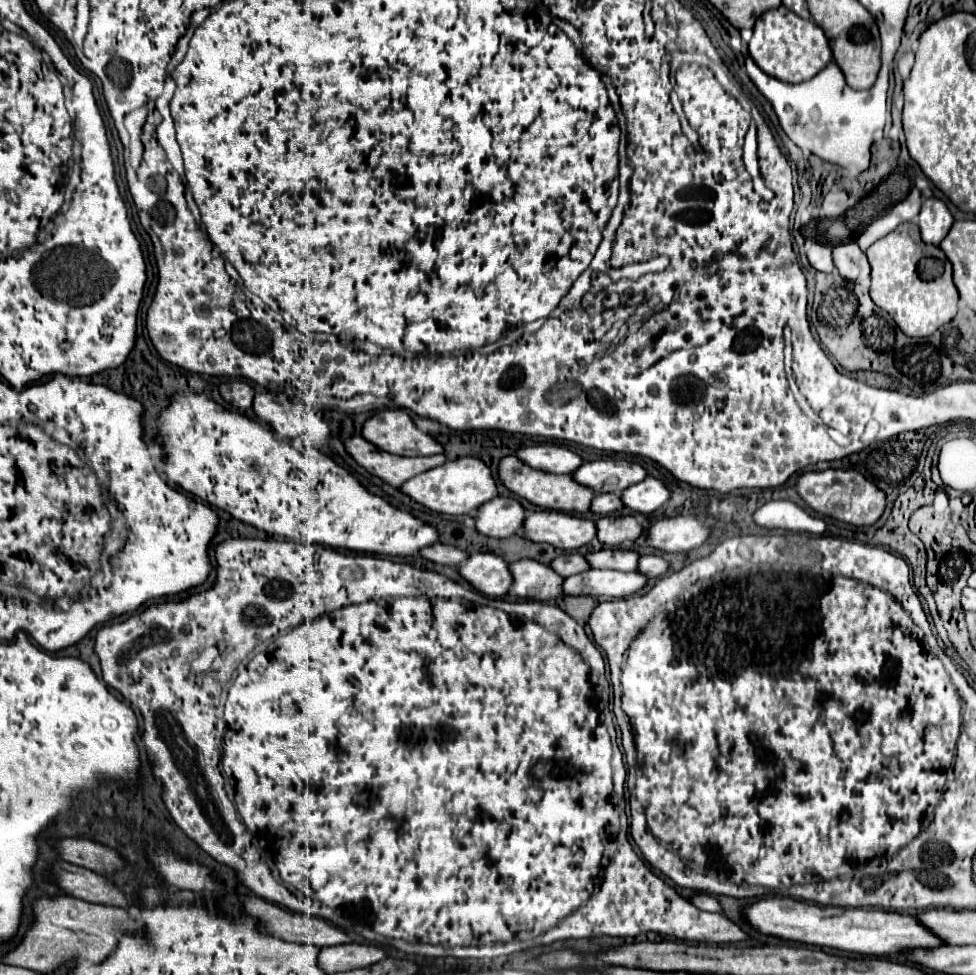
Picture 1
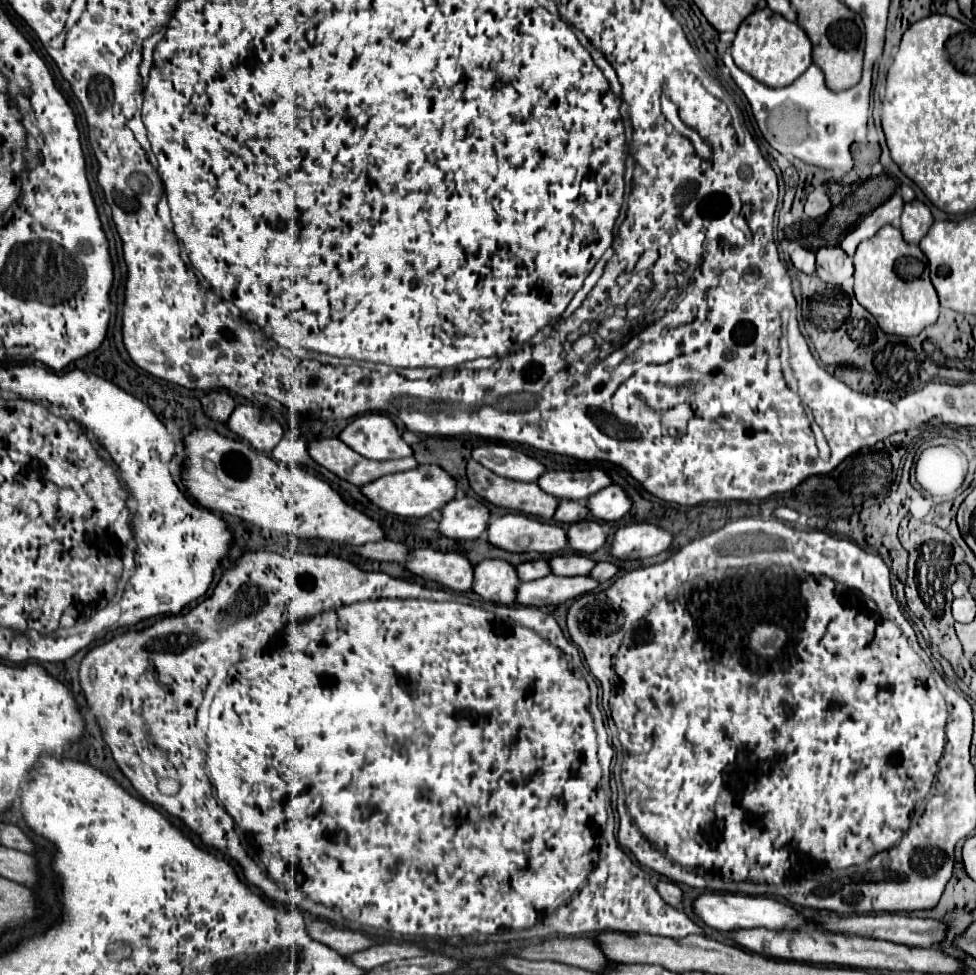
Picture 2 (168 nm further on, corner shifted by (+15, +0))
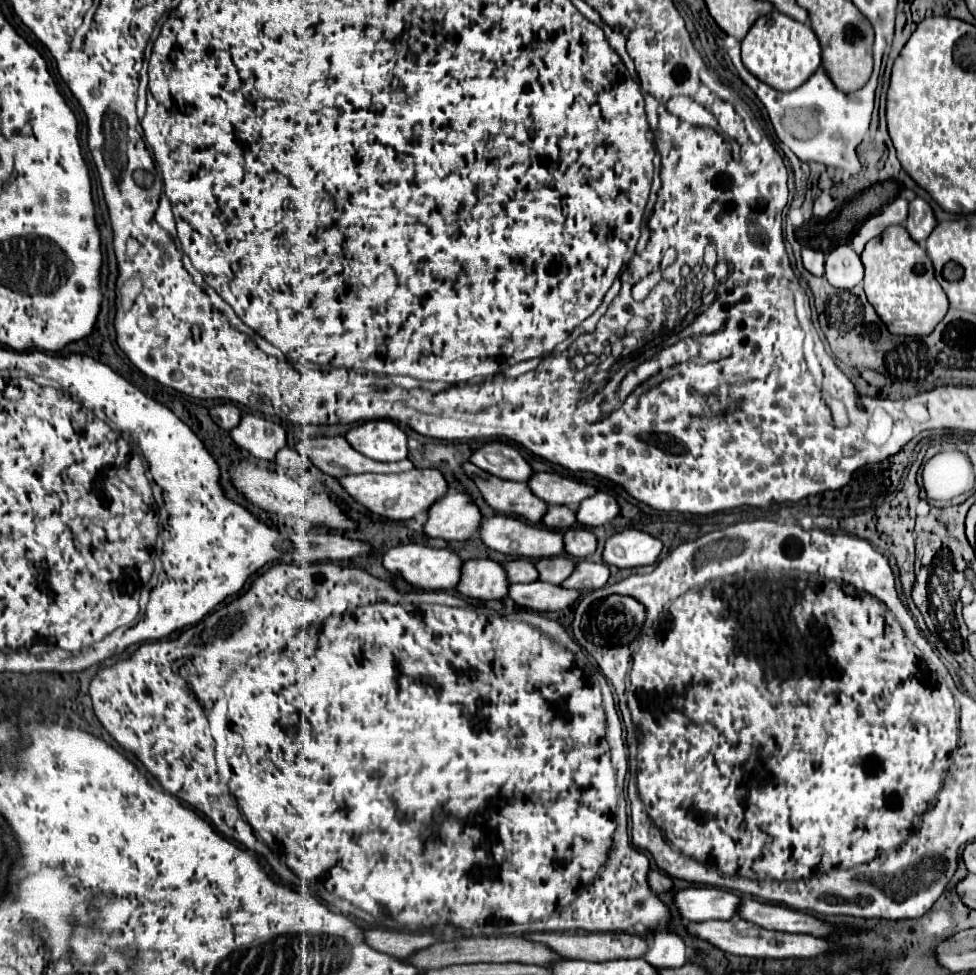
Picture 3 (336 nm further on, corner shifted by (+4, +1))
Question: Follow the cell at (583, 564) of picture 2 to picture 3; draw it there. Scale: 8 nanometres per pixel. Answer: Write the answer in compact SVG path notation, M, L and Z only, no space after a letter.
M566 555L556 557L556 559L540 559L536 561L536 571L538 571L538 579L552 583L552 585L560 585L570 573L572 573L574 561L568 559Z

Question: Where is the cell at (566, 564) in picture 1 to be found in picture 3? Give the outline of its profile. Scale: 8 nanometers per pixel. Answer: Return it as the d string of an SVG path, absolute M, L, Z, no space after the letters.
M514 559L504 563L504 571L508 575L510 583L532 583L538 579L536 567L528 559Z

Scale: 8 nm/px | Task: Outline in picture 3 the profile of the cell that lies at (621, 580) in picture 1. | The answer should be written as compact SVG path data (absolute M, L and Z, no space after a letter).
M540 581L508 585L508 595L520 607L528 607L532 611L560 611L580 597L578 591L568 591L558 585Z

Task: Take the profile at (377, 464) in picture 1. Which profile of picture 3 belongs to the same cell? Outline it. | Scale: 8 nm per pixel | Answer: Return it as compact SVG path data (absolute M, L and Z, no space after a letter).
M316 437L302 439L296 445L296 451L310 459L320 471L340 477L340 475L358 475L358 473L402 473L414 469L414 465L404 459L396 463L380 463L368 459L354 451L344 437Z

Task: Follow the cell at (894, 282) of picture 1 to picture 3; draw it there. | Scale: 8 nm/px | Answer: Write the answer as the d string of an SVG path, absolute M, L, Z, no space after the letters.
M904 225L888 227L888 229L884 229L882 235L868 241L866 249L862 251L862 265L866 269L866 275L864 275L866 297L868 297L870 305L874 307L876 315L884 321L884 325L888 327L888 331L892 335L910 335L910 337L928 335L936 327L936 323L946 315L948 299L946 299L944 291L940 289L940 285L936 283L934 267L932 267L926 251L912 241L912 237L908 235Z

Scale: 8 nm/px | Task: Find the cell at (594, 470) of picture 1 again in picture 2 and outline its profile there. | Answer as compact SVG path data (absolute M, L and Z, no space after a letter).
M587 468L587 470L547 470L537 484L557 496L569 500L585 500L595 492L613 484L611 476L603 468Z

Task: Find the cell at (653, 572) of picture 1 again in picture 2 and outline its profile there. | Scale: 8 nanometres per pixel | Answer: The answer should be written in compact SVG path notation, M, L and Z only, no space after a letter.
M599 562L597 564L597 568L591 572L591 576L595 578L595 580L611 580L615 574L619 572L619 566L617 564L613 564L613 562Z

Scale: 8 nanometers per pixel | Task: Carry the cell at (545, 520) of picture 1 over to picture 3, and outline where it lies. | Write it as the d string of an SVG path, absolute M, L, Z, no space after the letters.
M494 515L490 519L484 519L480 523L478 531L480 531L480 539L486 547L490 547L492 551L506 553L506 555L518 555L518 557L526 557L526 559L542 559L542 557L564 555L560 531L546 529L546 527L534 527L534 525L528 525L526 521L516 519L516 517Z

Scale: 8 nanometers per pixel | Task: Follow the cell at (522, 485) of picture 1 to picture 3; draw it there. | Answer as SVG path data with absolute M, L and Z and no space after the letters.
M468 461L462 465L462 469L476 483L482 497L492 509L506 513L506 515L518 515L532 525L540 525L540 519L544 517L544 511L548 505L536 499L536 495L528 491L526 483L506 481L506 479L488 475L486 471L476 469Z

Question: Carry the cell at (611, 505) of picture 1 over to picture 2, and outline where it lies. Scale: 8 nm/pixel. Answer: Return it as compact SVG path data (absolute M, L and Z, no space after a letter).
M561 500L553 520L555 522L565 522L565 524L573 524L573 522L579 522L579 520L585 520L589 518L589 508L585 502L573 502L573 500Z

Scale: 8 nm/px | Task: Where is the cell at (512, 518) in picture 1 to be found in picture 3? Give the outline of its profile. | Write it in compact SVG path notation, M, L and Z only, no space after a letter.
M446 493L428 509L424 533L444 541L466 541L480 527L482 515L464 493Z

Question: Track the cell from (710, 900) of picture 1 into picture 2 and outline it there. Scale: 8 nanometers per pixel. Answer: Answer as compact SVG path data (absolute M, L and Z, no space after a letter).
M657 882L657 892L661 894L661 898L669 904L669 906L681 906L683 904L683 892L677 884L673 882Z

